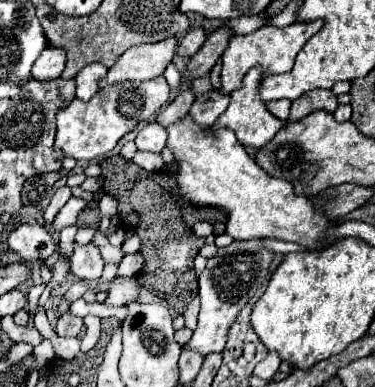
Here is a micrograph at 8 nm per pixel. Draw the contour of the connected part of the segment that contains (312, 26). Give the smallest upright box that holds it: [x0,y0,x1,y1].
[222,19,324,93]

